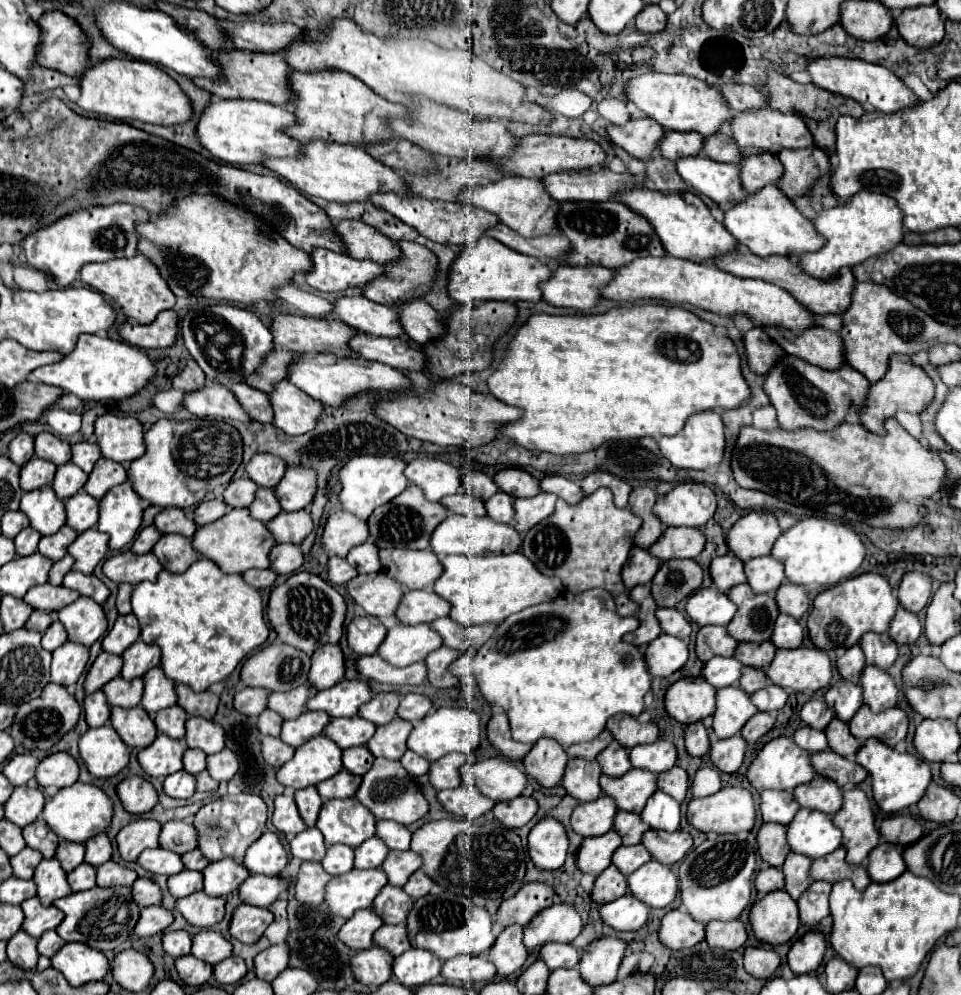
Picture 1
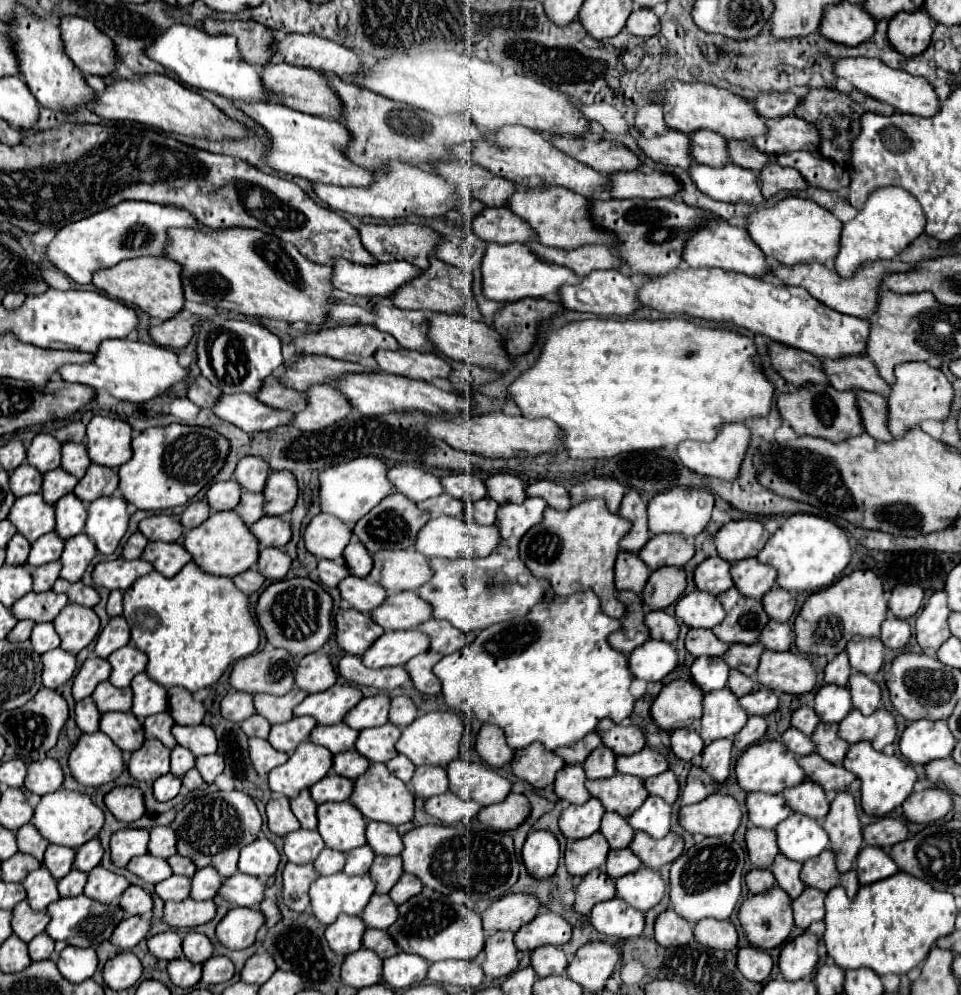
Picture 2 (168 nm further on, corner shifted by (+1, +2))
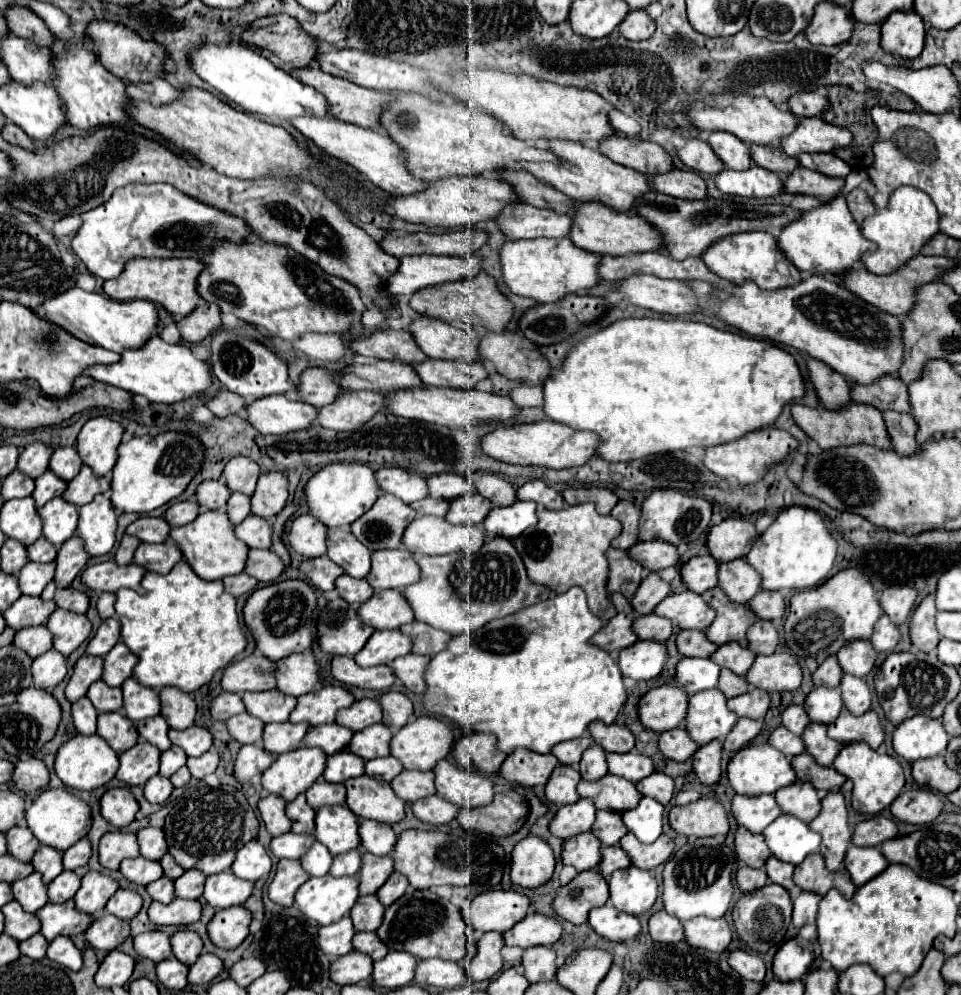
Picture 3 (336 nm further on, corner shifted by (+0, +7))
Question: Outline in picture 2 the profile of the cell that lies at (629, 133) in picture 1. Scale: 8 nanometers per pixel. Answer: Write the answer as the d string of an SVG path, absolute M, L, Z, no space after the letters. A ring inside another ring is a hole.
M667 129L657 137L645 137L641 133L635 133L635 141L647 157L663 165L677 165L687 169L687 165L691 163L691 157L687 157L687 135L681 131Z

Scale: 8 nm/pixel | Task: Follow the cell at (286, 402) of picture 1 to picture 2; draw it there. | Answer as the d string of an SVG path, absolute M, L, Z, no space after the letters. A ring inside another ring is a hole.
M311 385L303 393L307 405L291 419L291 425L299 431L319 431L343 419L345 413L351 411L351 405L347 405L345 397L331 385Z

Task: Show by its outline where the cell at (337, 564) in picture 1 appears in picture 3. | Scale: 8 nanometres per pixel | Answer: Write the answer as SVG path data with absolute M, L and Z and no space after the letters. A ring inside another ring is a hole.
M320 556L320 558L310 560L310 570L306 572L306 580L314 588L318 588L322 592L328 592L328 590L334 590L334 580L340 574L344 574L344 572L342 572L342 568L338 564L334 564L326 556Z

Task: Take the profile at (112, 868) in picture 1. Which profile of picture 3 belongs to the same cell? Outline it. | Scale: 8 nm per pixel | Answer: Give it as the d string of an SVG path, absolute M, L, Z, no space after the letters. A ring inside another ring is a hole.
M86 872L82 886L74 896L74 904L82 914L98 914L104 910L110 896L118 890L118 882L100 872Z

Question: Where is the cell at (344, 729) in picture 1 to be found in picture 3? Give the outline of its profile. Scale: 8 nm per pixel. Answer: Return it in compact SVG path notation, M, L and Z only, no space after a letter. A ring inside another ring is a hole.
M326 724L326 726L314 726L304 736L302 744L312 748L318 746L326 756L332 756L340 750L346 750L348 742L352 738L352 732L340 724Z

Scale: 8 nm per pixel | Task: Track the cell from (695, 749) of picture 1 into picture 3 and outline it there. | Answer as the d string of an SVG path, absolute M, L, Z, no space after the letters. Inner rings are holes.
M678 726L678 728L674 728L674 730L668 730L668 732L660 734L660 740L658 740L660 752L662 752L666 758L674 760L674 762L684 762L684 760L688 760L688 758L696 752L698 744L696 744L690 736L686 736L686 734L688 734L688 732L684 730L684 726Z

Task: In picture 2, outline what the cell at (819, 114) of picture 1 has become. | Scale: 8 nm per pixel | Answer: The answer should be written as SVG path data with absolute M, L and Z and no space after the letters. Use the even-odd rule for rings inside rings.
M809 87L809 93L803 97L803 101L797 105L795 115L805 119L807 123L815 125L817 123L817 131L819 131L819 153L835 163L839 163L841 167L849 165L849 147L851 147L851 137L855 137L855 133L859 133L859 117L865 113L885 113L891 115L893 109L891 105L885 105L881 101L875 101L867 95L861 95L859 91L851 91L851 93L843 93L835 87L823 87L823 89L815 89Z

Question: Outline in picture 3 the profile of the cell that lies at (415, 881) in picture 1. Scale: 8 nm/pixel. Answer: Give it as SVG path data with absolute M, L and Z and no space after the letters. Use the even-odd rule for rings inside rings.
M394 872L382 886L380 890L376 892L378 900L384 904L384 906L390 906L392 902L396 902L404 892L406 892L406 886L408 886L408 880L404 880L404 876L400 876L398 872Z

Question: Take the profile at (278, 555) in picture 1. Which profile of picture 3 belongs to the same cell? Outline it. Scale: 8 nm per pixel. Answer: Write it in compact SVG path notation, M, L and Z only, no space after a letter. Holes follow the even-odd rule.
M256 548L248 552L244 572L248 576L254 576L258 582L272 582L282 574L282 570L284 570L284 564L272 550Z

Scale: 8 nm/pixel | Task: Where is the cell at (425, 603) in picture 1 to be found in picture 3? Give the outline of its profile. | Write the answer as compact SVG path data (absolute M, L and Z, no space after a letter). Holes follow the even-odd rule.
M398 590L376 592L358 608L358 618L374 630L392 630L414 620L412 610L404 604L404 596Z

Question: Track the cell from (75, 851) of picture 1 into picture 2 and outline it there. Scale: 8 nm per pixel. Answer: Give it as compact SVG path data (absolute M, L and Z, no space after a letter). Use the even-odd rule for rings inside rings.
M49 845L45 851L43 865L53 873L55 879L63 879L71 869L75 861L75 849L63 847L63 845Z

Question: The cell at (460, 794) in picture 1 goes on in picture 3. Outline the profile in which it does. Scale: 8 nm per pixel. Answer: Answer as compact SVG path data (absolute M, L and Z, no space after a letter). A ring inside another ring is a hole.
M430 796L424 800L416 800L412 804L412 812L418 820L438 826L438 824L448 824L450 820L456 818L460 808L456 808L454 804L448 804L446 800L440 800L440 796Z

